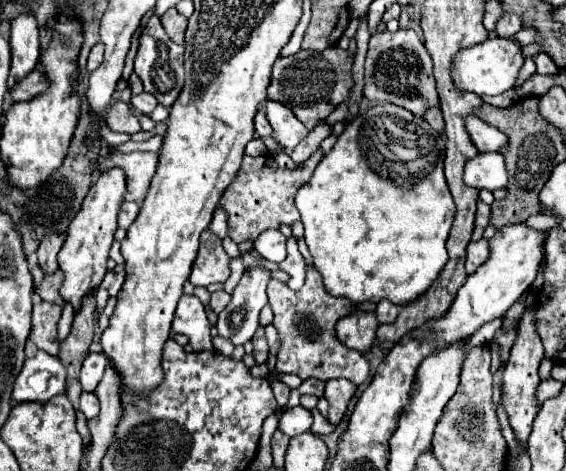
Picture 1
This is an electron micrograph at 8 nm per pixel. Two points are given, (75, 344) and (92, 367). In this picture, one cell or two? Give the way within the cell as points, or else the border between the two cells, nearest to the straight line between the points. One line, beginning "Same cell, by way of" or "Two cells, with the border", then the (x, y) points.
Two cells, with the border (83, 392), (79, 376), (82, 368), (82, 363), (84, 362), (84, 359), (86, 359), (86, 357), (88, 356), (89, 352)

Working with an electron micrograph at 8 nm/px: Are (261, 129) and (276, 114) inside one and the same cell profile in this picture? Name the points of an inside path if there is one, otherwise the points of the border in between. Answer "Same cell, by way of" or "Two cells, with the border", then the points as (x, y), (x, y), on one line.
Two cells, with the border (262, 105), (263, 108), (265, 108), (266, 119), (269, 121), (271, 127), (271, 138)

